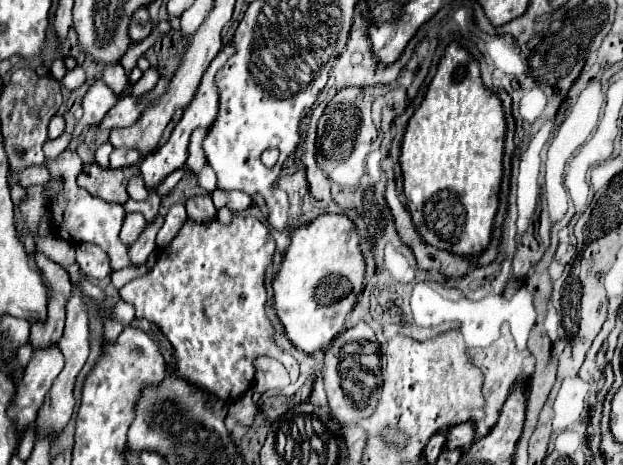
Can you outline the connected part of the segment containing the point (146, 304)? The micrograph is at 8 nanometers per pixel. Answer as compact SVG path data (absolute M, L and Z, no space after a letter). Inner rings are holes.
M233 215L229 225L217 219L205 223L187 219L175 239L157 249L155 263L147 269L147 273L129 281L119 295L123 301L135 307L137 317L155 323L169 339L175 353L175 373L179 379L215 395L223 403L235 403L253 385L257 357L271 357L283 363L291 381L297 381L299 377L297 361L275 343L275 329L265 313L265 273L273 263L273 253L275 241L269 227L251 215Z

